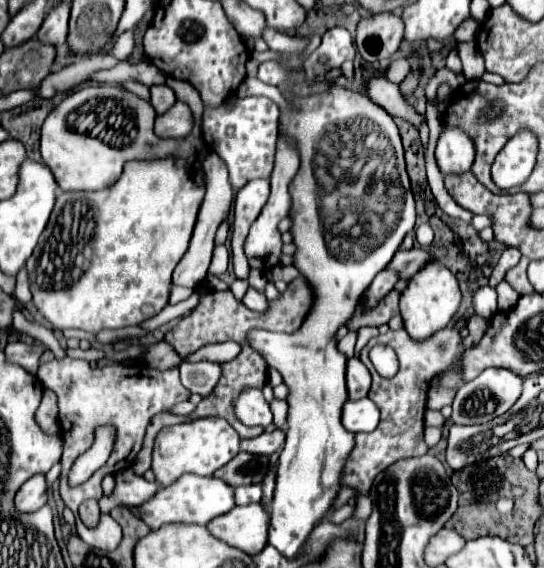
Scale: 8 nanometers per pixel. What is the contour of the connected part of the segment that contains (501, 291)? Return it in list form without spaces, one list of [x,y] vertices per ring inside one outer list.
[[[503,280],[497,284],[497,294],[499,294],[499,310],[509,310],[517,302],[517,292]]]

